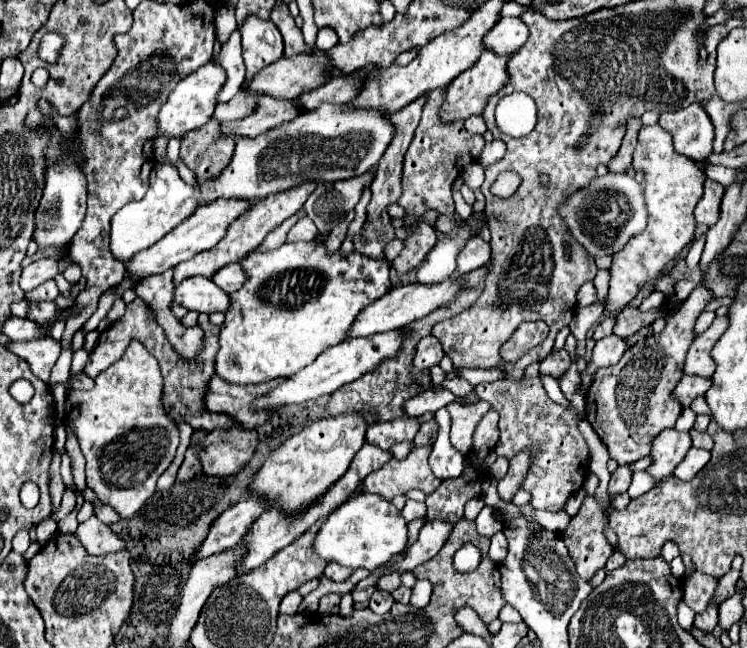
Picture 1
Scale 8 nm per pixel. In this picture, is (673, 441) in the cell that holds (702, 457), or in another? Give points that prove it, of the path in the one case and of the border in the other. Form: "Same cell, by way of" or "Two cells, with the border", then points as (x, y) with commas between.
Two cells, with the border (674, 477), (678, 464), (684, 460), (686, 454), (693, 447)

